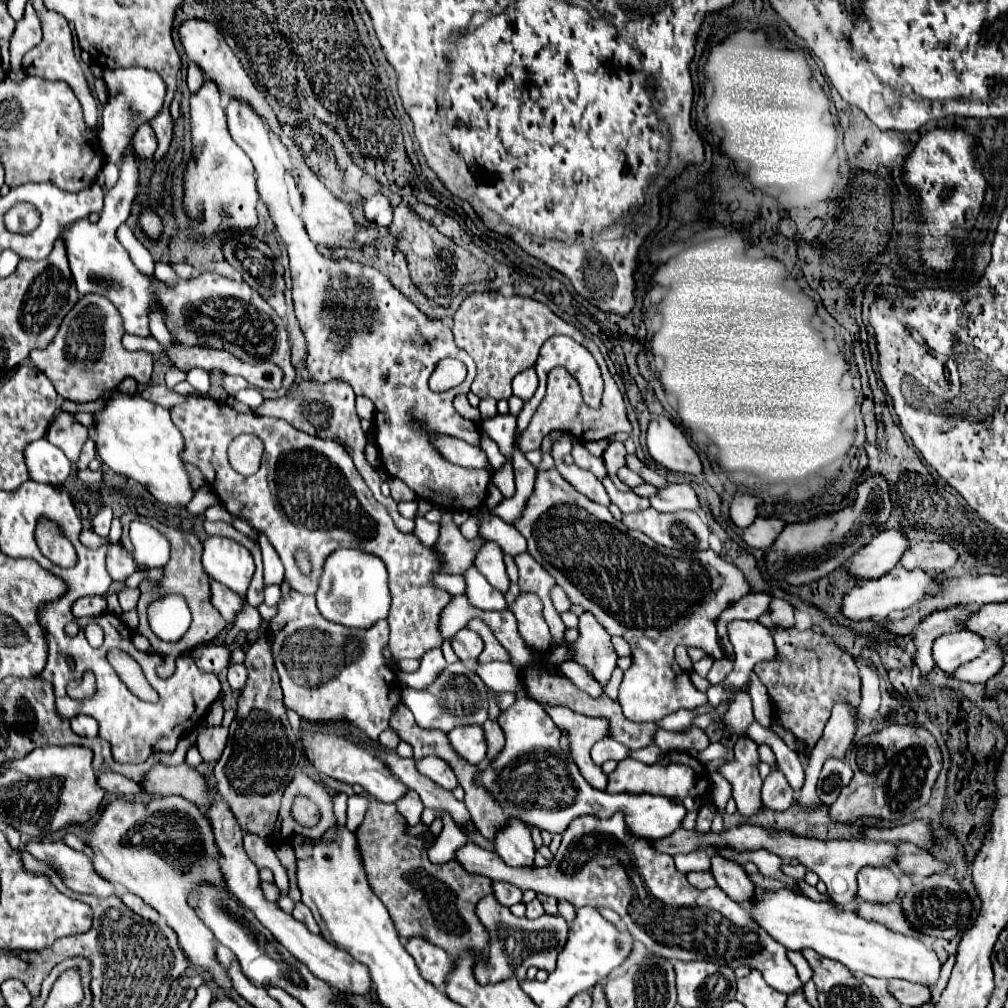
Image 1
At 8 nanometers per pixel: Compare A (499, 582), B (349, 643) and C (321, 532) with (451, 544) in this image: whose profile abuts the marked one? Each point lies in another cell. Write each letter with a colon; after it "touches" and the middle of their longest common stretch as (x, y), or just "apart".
A: touches (477, 553)
B: apart
C: touches (440, 558)

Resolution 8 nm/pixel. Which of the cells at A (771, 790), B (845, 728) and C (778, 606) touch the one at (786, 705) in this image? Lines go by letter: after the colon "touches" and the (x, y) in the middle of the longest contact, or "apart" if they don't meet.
A: apart
B: touches (829, 718)
C: touches (782, 626)

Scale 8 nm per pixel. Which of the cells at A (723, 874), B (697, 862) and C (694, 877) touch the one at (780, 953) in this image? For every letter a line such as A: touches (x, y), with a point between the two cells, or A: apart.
A: touches (729, 896)
B: touches (676, 866)
C: touches (695, 886)

